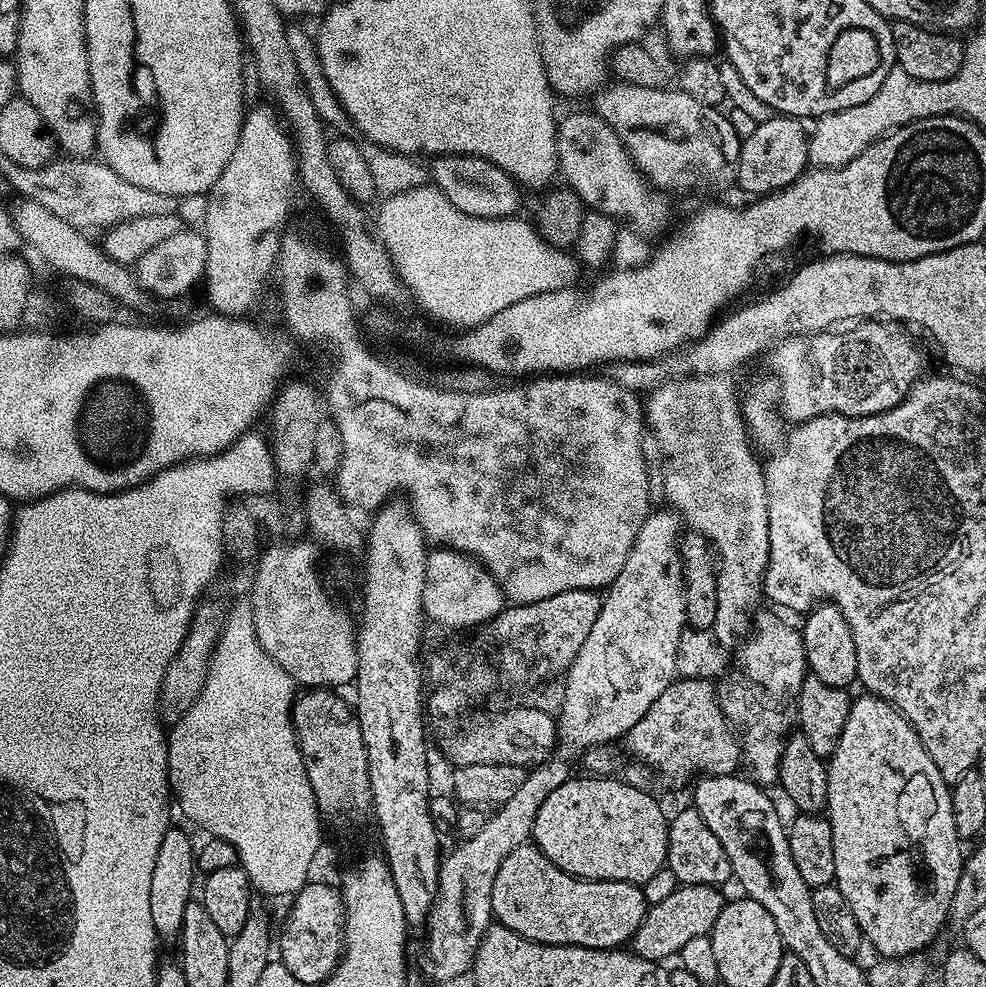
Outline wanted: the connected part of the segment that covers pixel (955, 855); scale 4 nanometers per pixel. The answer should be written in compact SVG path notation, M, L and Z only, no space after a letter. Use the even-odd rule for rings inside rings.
M871 694L857 695L852 702L852 708L846 718L846 726L842 726L842 734L836 743L836 750L827 761L828 765L828 807L826 819L830 822L834 834L834 887L846 898L850 910L854 910L854 918L858 918L863 939L868 940L880 951L881 957L909 956L915 952L923 952L936 940L936 935L945 931L950 906L954 902L954 889L958 887L960 871L964 868L965 853L960 853L962 841L954 826L952 813L952 793L949 781L938 774L938 766L926 754L918 734L912 728L910 721L897 708L892 708L885 700Z

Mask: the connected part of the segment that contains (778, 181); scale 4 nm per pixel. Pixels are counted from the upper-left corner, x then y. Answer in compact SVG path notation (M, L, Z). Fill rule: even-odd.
M773 114L768 121L756 124L749 136L743 137L736 167L736 184L744 192L767 194L793 184L809 167L808 132L799 119Z

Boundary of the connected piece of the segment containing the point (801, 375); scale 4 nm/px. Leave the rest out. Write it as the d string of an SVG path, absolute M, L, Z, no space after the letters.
M870 320L849 328L852 328L849 332L829 330L814 332L810 336L785 336L767 353L773 372L771 375L782 385L778 408L785 421L803 422L831 412L843 416L869 416L885 412L903 402L909 390L925 375L924 352L904 333L907 331L899 323Z

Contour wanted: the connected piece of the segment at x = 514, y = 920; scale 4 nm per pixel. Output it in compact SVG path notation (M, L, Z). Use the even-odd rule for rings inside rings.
M532 842L518 846L498 866L492 891L495 923L539 944L620 948L631 941L649 907L641 885L571 876L554 866Z

